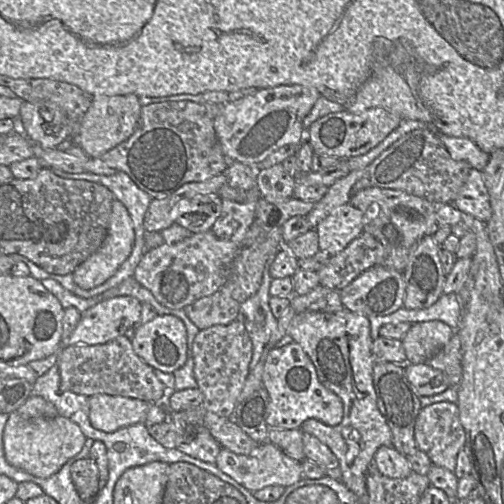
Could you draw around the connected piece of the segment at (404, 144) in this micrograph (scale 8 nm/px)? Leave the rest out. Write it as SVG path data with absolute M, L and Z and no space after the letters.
M430 126L413 130L383 151L365 168L352 171L337 180L306 215L310 229L315 229L335 208L349 203L357 192L370 187L402 190L427 201L452 204L465 184L471 166L466 162L453 160L441 136L444 135Z

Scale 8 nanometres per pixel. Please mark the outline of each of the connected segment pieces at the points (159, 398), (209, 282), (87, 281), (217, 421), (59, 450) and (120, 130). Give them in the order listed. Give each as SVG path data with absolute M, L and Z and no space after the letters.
M127 335L96 345L70 345L61 347L57 357L61 390L92 396L108 394L143 400L148 403L163 402L168 390L157 377L155 370L134 351Z
M218 194L181 200L177 204L175 223L192 234L180 242L172 245L164 243L143 254L133 277L153 294L160 305L169 309L185 309L225 285L231 263L241 246L230 240L220 239L211 231L221 207L222 198Z
M114 200L107 236L100 248L73 272L73 281L84 290L101 285L129 257L135 241L132 220L125 206Z
M208 412L206 424L221 447L233 453L247 455L259 445L228 418Z
M17 412L8 414L3 431L5 459L12 466L39 478L57 473L72 457L78 454L86 442L80 427L63 416L51 418L23 417Z
M94 95L72 144L81 147L90 158L100 157L133 134L138 125L140 112L141 105L136 95Z

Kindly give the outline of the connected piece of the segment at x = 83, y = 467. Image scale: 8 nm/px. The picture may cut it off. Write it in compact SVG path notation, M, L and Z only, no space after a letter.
M89 458L78 460L72 464L70 473L79 497L86 503L93 503L100 491L96 463Z

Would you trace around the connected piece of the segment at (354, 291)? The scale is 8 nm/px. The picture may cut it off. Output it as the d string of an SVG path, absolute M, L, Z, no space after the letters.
M383 265L364 271L339 291L343 307L368 318L390 315L403 307L404 273Z

